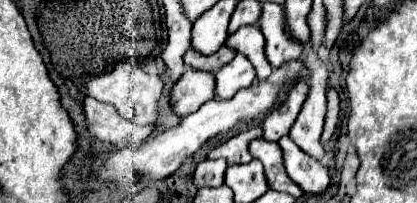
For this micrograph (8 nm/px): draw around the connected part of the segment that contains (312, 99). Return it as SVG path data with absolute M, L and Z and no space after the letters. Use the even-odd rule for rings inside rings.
M324 33L312 35L312 51L302 59L302 61L306 61L306 67L310 69L310 79L312 79L310 93L308 93L306 105L302 107L302 113L298 115L296 123L290 129L292 141L314 159L324 157L324 149L320 145L320 135L324 129L326 89L328 89L328 77L330 77L328 65L318 57L322 47L324 47Z

